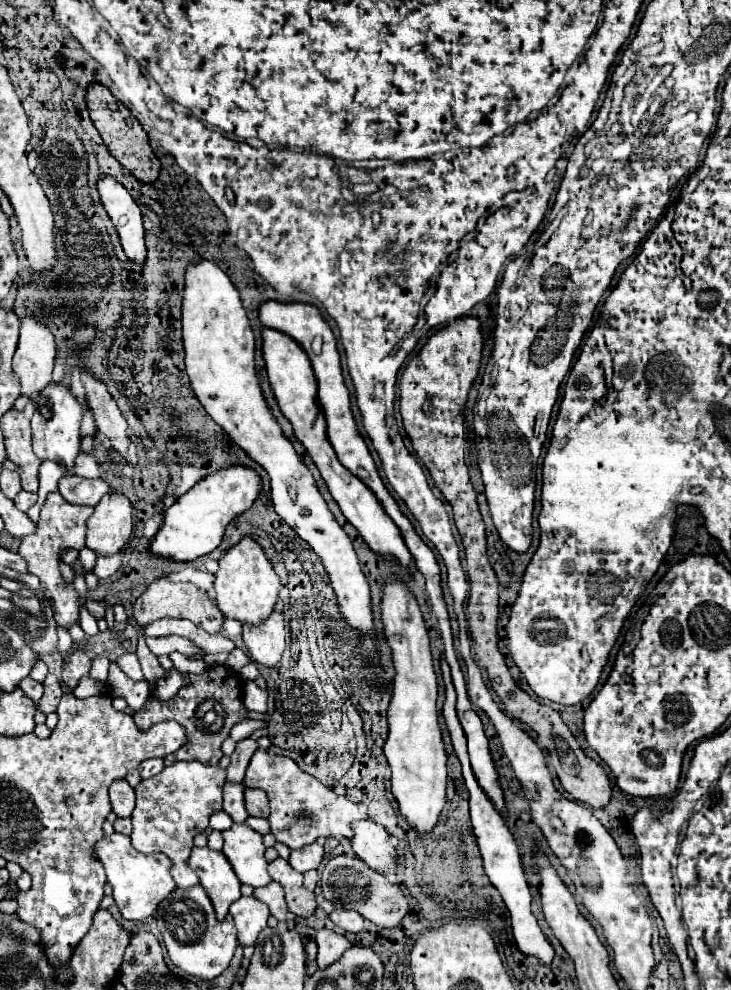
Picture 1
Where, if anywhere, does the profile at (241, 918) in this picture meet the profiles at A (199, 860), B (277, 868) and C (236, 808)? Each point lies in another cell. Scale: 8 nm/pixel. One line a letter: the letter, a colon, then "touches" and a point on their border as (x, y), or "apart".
A: touches (231, 904)
B: apart
C: apart

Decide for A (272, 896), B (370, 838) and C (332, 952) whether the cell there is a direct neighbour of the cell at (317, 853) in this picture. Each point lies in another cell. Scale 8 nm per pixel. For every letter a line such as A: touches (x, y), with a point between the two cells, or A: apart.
A: apart
B: apart
C: apart

